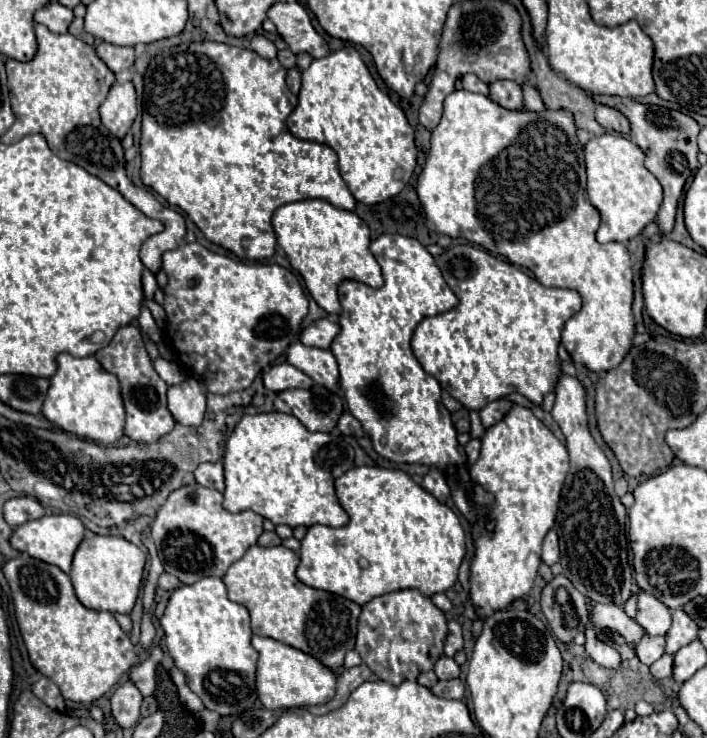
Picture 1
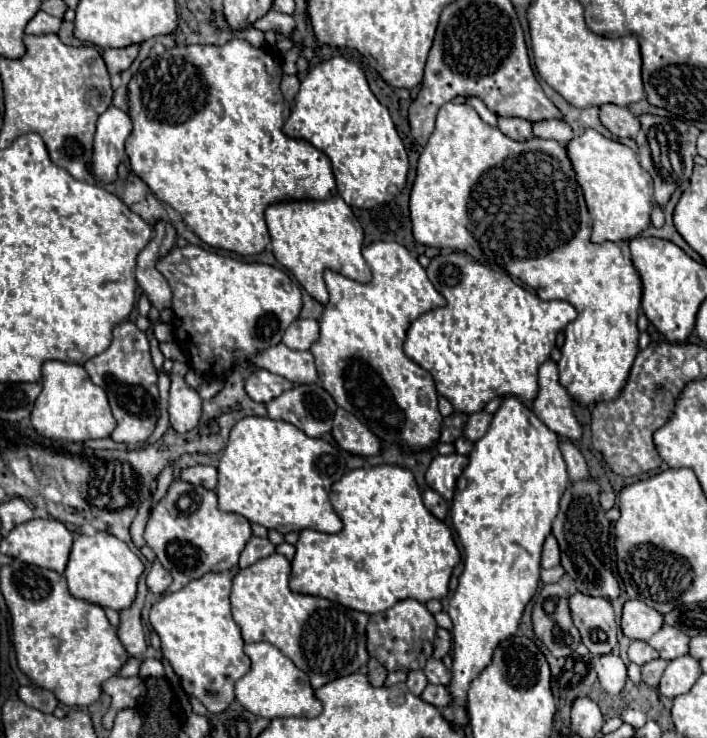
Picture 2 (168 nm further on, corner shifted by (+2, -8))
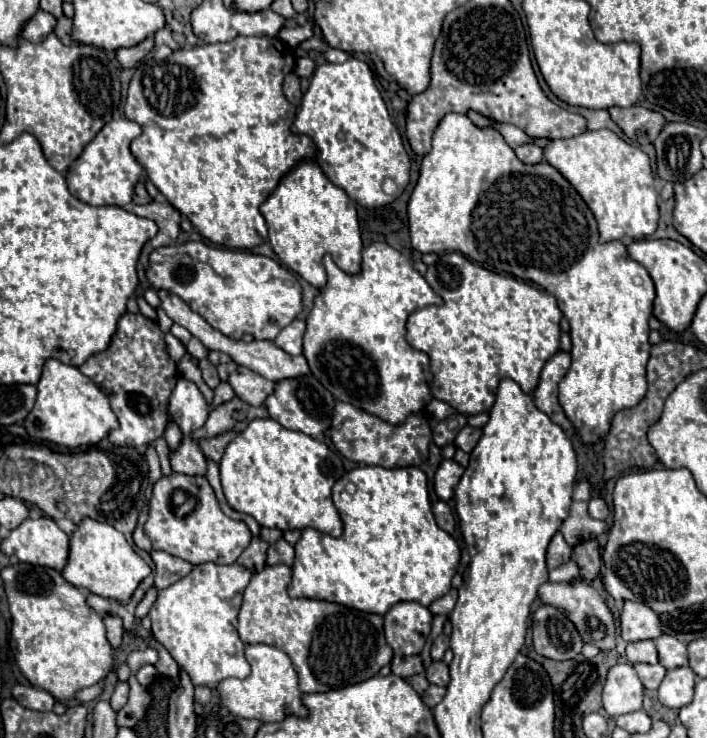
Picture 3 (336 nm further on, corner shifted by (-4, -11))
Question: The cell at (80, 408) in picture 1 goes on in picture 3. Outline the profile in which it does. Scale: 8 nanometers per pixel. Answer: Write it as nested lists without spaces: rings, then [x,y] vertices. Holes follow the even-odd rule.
[[[47,360],[37,390],[39,394],[35,408],[25,418],[25,430],[31,438],[47,440],[67,448],[93,446],[107,438],[107,434],[119,426],[109,406],[109,398],[71,364]]]

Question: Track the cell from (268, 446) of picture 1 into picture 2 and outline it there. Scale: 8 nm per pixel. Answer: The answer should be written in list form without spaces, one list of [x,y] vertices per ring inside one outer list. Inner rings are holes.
[[[243,417],[233,429],[229,443],[219,459],[217,473],[219,481],[215,487],[219,499],[219,511],[239,513],[251,523],[259,523],[267,529],[275,529],[279,533],[315,529],[321,533],[339,533],[341,519],[333,511],[329,503],[329,489],[335,481],[339,481],[345,473],[345,461],[341,451],[323,439],[307,437],[295,425],[287,421],[273,421],[269,417]]]

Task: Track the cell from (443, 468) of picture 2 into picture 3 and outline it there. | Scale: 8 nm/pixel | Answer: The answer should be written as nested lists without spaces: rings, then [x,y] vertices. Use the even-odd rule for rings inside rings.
[[[443,460],[439,464],[433,484],[435,484],[435,492],[441,500],[449,502],[453,498],[453,490],[457,486],[459,478],[463,476],[463,472],[465,472],[465,468],[455,460]]]

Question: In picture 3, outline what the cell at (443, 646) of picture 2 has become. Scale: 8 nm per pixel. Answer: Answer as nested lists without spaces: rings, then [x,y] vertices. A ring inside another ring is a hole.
[[[443,634],[437,637],[431,646],[432,660],[441,661],[447,648],[449,648],[449,636],[445,636],[445,634]]]

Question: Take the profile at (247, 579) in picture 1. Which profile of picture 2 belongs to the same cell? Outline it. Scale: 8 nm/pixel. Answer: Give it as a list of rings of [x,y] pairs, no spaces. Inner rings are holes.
[[[273,553],[241,569],[233,579],[231,611],[245,643],[267,641],[287,655],[311,681],[313,689],[357,673],[369,661],[365,627],[369,615],[323,597],[293,593],[287,585],[291,563]]]

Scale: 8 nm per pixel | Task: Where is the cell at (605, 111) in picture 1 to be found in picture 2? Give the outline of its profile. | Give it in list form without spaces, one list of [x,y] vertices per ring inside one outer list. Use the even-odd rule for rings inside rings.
[[[603,105],[601,107],[601,123],[615,135],[615,137],[631,137],[639,133],[639,117],[629,111],[629,107],[619,107],[619,105]]]

